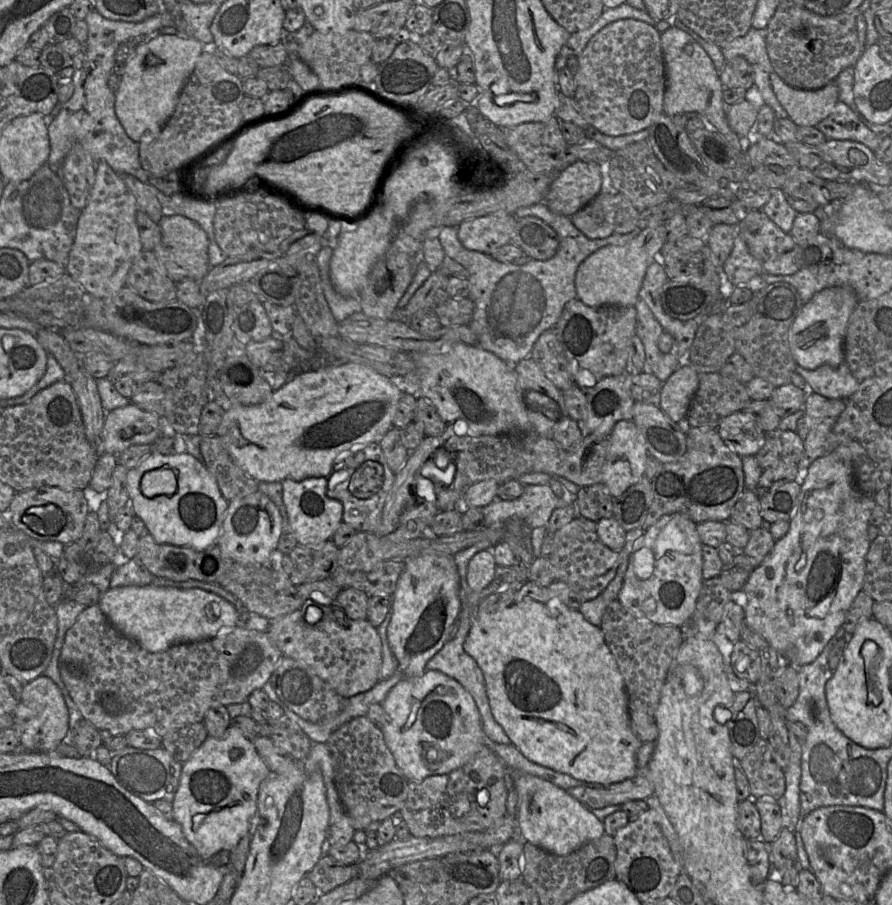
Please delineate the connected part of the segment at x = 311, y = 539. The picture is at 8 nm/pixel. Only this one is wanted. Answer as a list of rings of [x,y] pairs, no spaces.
[[[310,477],[301,481],[285,479],[282,481],[282,490],[289,527],[298,544],[315,547],[331,540],[343,522],[343,505],[328,497],[327,477]]]

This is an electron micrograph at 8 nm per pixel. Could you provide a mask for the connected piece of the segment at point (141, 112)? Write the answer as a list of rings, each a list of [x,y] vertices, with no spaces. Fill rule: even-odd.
[[[160,35],[136,47],[115,92],[115,113],[131,140],[150,143],[160,134],[203,51],[204,44],[199,40],[192,37],[183,39],[176,35]]]

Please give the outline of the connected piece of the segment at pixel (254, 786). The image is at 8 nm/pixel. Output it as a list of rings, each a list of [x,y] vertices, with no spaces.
[[[232,724],[219,737],[210,737],[183,763],[179,787],[173,800],[173,820],[182,827],[185,838],[206,861],[220,851],[232,851],[254,825],[261,783],[270,770],[253,743]]]

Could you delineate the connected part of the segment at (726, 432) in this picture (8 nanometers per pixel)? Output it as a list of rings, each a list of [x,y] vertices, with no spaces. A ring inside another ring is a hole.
[[[743,411],[725,417],[717,431],[726,445],[741,457],[755,456],[764,445],[767,435],[754,417]]]

